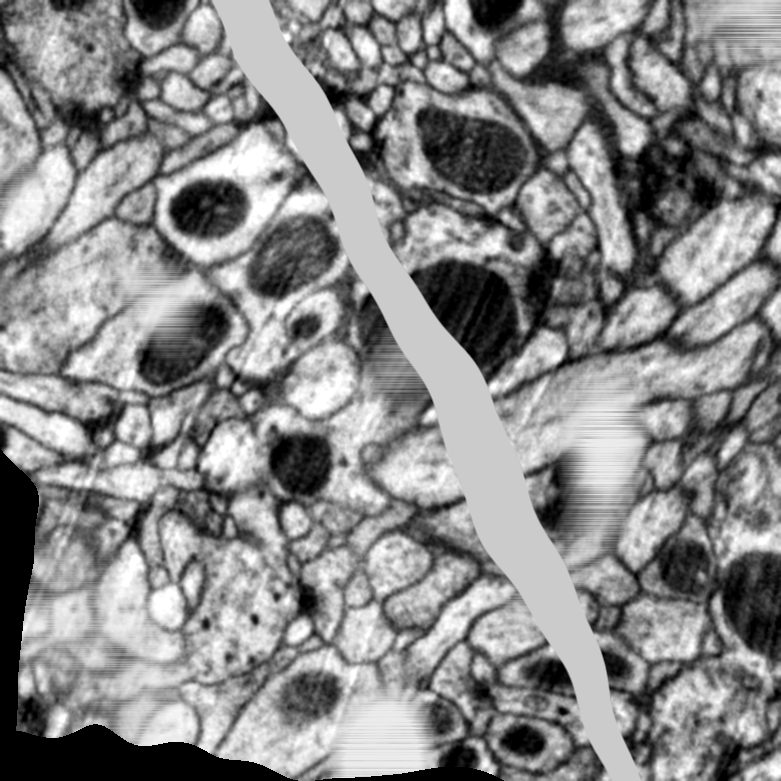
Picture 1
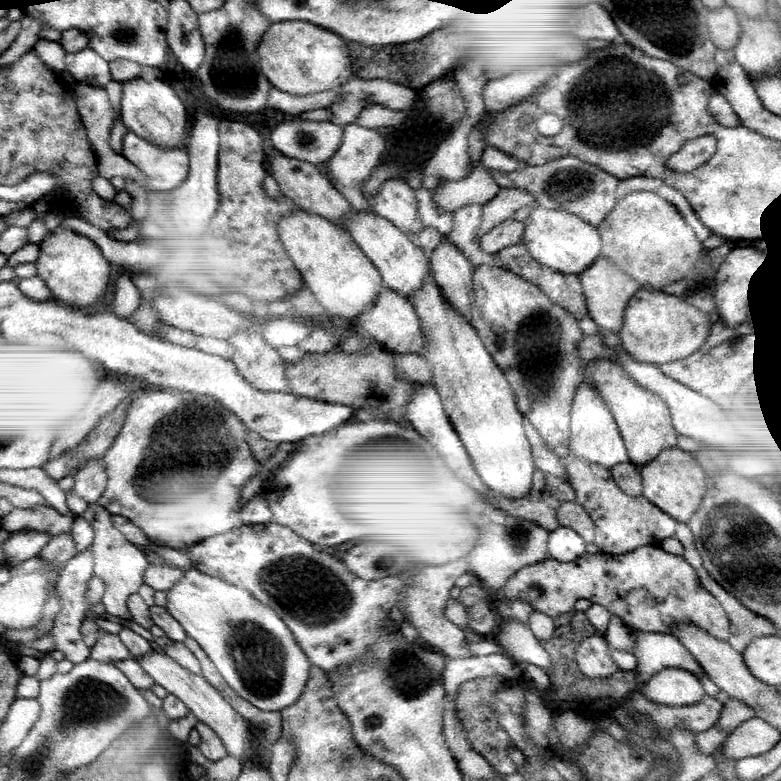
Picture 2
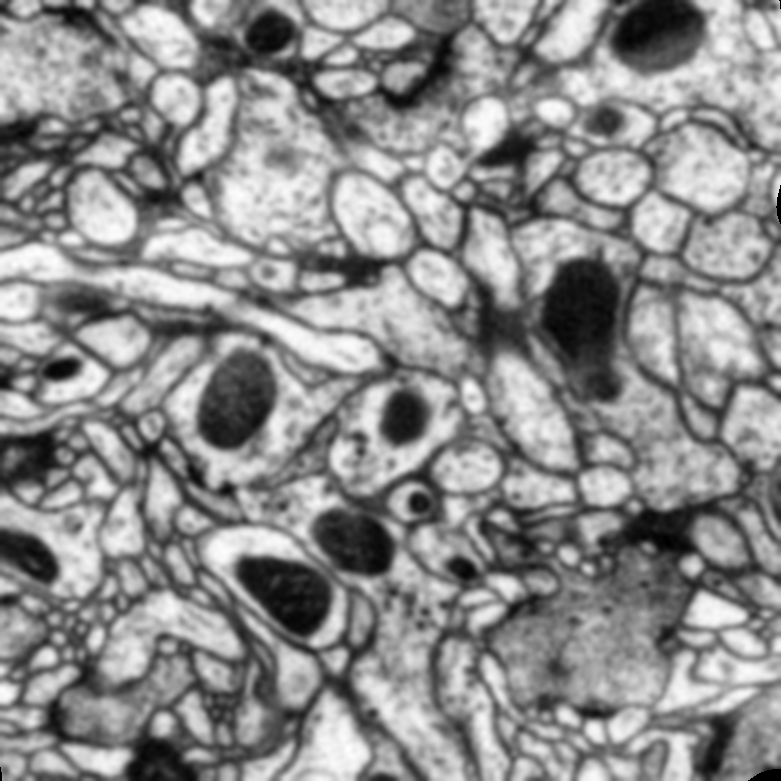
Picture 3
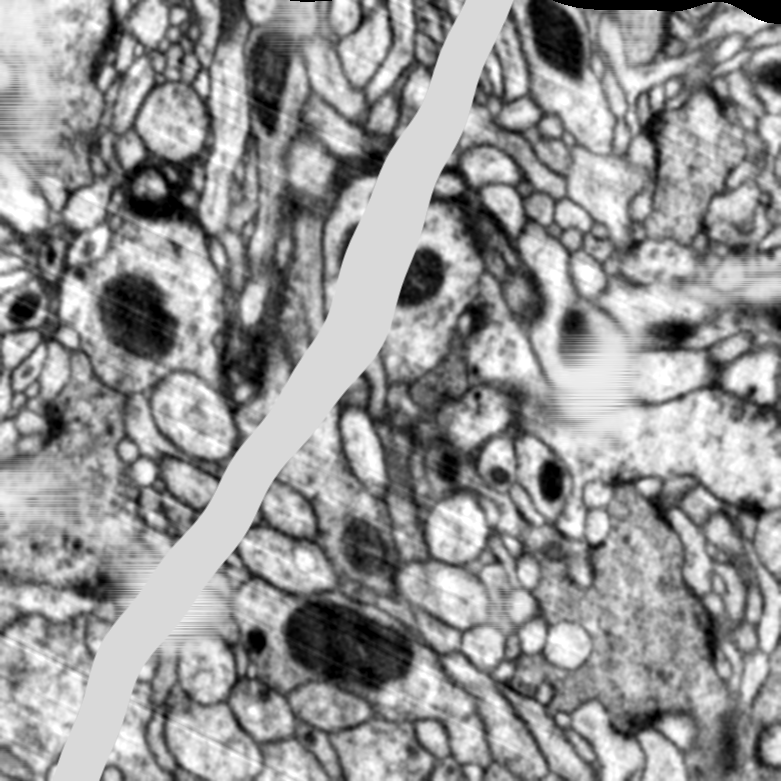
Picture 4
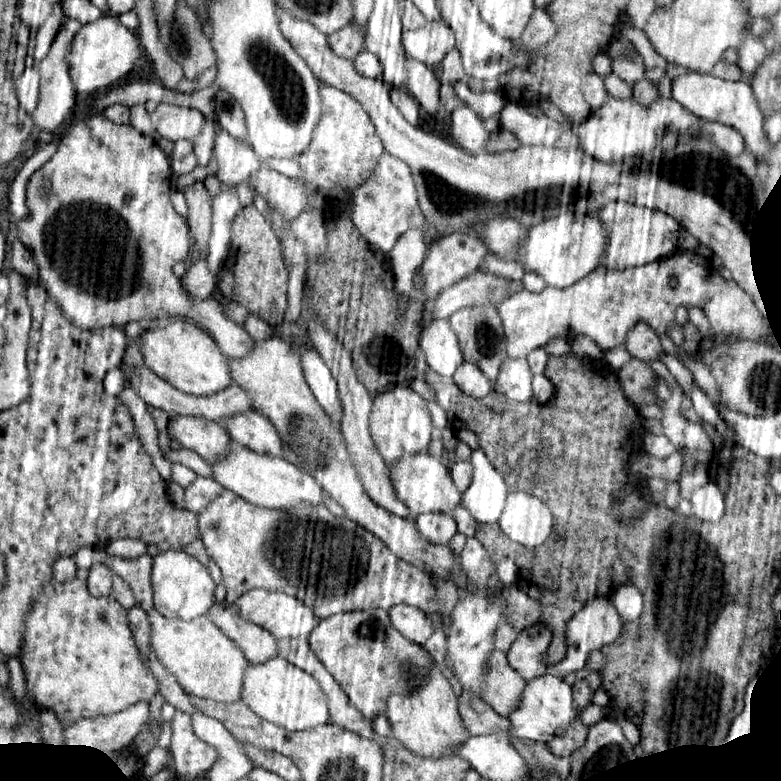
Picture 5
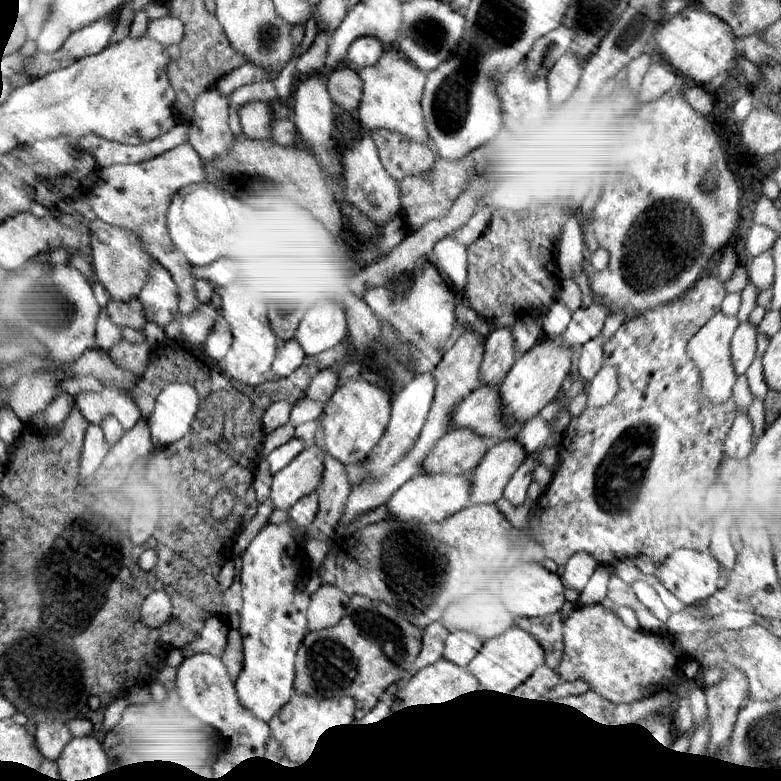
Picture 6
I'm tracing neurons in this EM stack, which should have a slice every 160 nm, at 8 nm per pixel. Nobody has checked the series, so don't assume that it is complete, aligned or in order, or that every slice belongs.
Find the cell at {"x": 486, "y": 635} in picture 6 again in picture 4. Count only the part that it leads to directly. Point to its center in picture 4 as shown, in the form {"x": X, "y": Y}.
{"x": 319, "y": 705}

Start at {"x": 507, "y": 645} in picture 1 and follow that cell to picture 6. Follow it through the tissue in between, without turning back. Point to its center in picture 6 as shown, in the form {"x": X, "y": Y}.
{"x": 444, "y": 690}

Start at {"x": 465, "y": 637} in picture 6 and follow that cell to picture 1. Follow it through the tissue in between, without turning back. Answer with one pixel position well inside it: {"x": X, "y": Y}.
{"x": 611, "y": 582}

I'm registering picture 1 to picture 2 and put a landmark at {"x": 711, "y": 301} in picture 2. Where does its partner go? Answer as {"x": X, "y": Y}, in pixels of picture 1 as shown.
{"x": 535, "y": 683}

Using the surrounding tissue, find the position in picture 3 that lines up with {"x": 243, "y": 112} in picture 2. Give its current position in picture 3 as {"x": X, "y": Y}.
{"x": 278, "y": 48}

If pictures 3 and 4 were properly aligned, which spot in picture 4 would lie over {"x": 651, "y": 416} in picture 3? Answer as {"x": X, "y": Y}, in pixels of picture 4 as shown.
{"x": 420, "y": 686}

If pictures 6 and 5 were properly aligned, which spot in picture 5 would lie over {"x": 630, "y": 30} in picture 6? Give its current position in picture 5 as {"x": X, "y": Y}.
{"x": 141, "y": 46}

